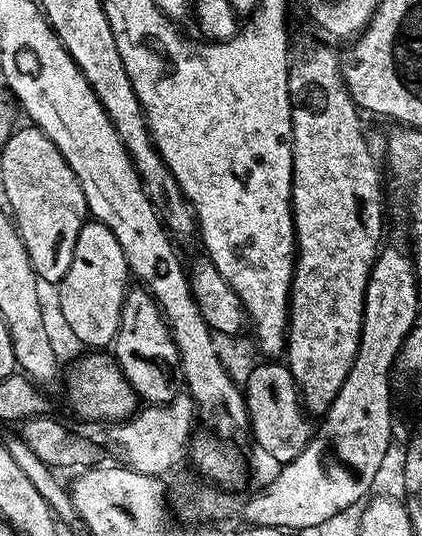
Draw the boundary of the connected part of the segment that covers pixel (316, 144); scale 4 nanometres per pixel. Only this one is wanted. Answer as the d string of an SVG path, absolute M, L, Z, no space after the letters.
M294 39L291 44L291 55L289 57L289 101L291 102L291 122L293 123L293 229L297 231L297 254L293 266L293 286L289 289L289 323L287 325L287 356L289 352L289 360L287 359L287 367L291 375L297 383L297 390L301 394L301 403L306 413L323 414L330 406L335 398L335 394L339 394L339 386L343 386L343 378L347 378L347 374L351 370L351 366L355 362L355 354L357 347L361 341L361 323L363 322L363 306L365 305L365 295L367 294L367 282L369 275L373 269L373 263L377 260L377 254L382 247L383 239L381 240L381 168L383 172L383 164L377 161L377 156L373 153L373 148L369 145L369 136L365 133L365 124L361 121L363 117L362 109L358 108L355 101L351 98L349 88L345 84L345 73L343 71L342 61L337 61L337 52L332 43L319 40L297 40Z

